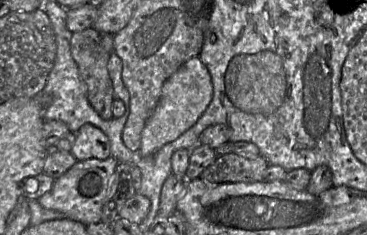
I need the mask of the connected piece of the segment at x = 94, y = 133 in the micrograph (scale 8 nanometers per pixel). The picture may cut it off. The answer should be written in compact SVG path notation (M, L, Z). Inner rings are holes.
M86 123L76 133L71 153L77 161L91 158L105 160L111 156L108 137L96 126Z

